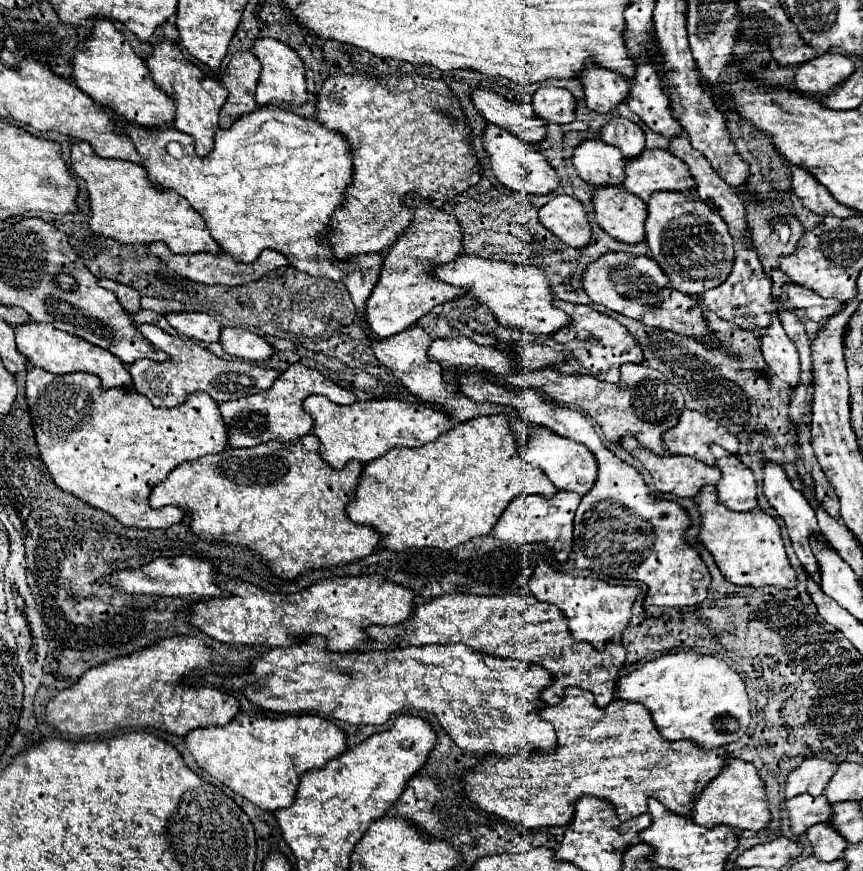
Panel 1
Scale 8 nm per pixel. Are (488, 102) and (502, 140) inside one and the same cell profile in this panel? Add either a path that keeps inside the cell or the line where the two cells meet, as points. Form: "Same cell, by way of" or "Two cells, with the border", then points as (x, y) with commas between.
Two cells, with the border (488, 123), (493, 123), (509, 131), (512, 135), (516, 135), (517, 138), (523, 139), (524, 143), (534, 146)

